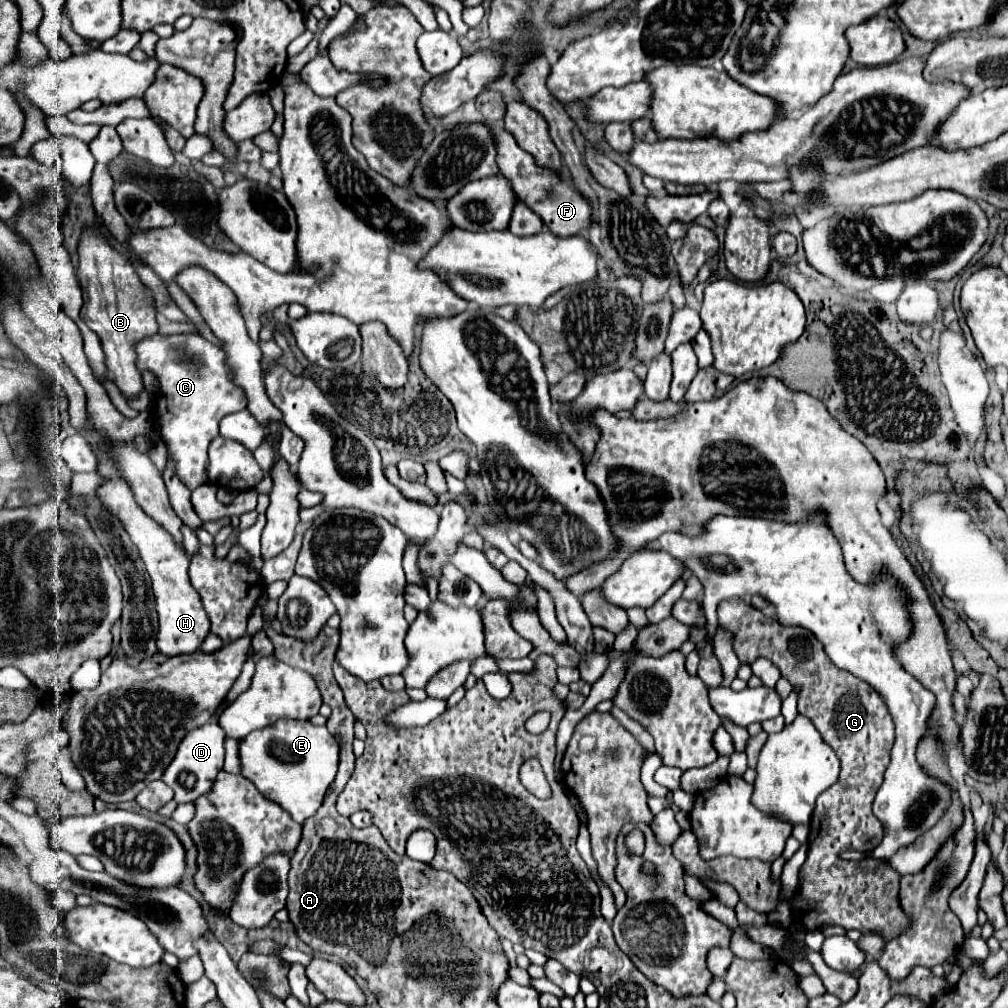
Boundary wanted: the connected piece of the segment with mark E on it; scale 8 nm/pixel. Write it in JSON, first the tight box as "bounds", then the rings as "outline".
{"bounds":[239,719,339,823],"outline":[[[279,719],[277,723],[251,731],[239,741],[241,775],[247,777],[263,797],[279,803],[297,823],[311,817],[333,783],[339,763],[339,743],[327,731],[311,721]]]}

